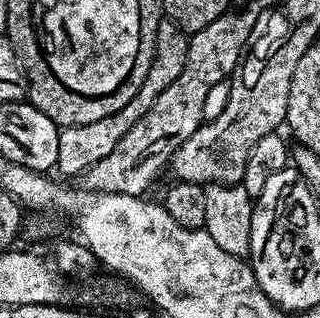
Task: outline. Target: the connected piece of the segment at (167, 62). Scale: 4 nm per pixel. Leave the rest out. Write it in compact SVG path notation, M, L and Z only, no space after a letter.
M166 17L161 18L150 73L146 73L146 81L142 81L142 89L138 89L138 93L134 93L134 97L130 97L130 101L125 107L118 109L118 113L110 117L102 117L102 121L90 121L90 125L81 127L63 128L58 137L58 161L55 170L61 171L64 175L80 177L85 171L98 165L98 161L102 161L102 157L106 157L106 153L110 153L110 149L114 149L114 145L118 145L118 141L122 141L126 133L130 133L133 125L148 112L150 105L158 101L158 93L162 93L177 79L178 73L182 73L182 68L186 65L188 41L189 36L181 27L174 25Z

